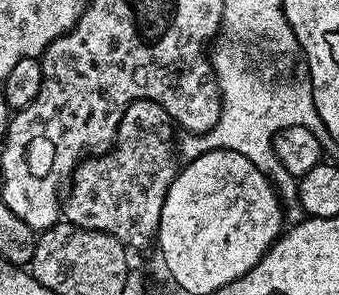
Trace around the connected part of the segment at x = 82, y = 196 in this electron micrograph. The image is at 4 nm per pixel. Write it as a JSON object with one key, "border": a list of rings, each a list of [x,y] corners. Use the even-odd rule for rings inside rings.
{"border":[[[149,99],[129,103],[117,127],[115,144],[105,153],[80,161],[75,168],[71,194],[69,189],[61,205],[62,216],[82,229],[105,231],[132,250],[150,241],[152,244],[159,231],[165,195],[177,172],[175,133],[176,126],[161,103]]]}

